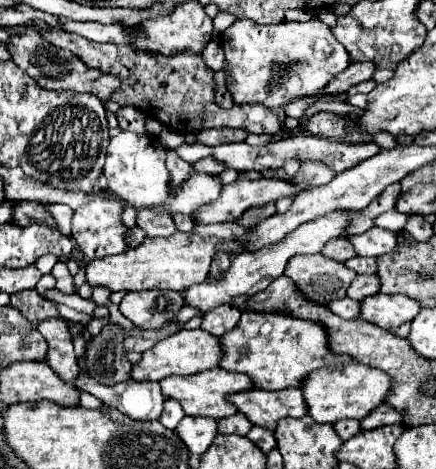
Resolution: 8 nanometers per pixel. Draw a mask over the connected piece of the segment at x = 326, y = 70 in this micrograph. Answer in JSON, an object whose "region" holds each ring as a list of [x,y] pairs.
{"region":[[[236,20],[226,30],[226,36],[222,36],[220,42],[226,54],[226,82],[234,98],[234,104],[264,104],[268,108],[278,108],[296,98],[314,96],[350,64],[346,48],[330,34],[330,28],[318,20],[280,22],[276,26],[262,26],[250,20]]]}

